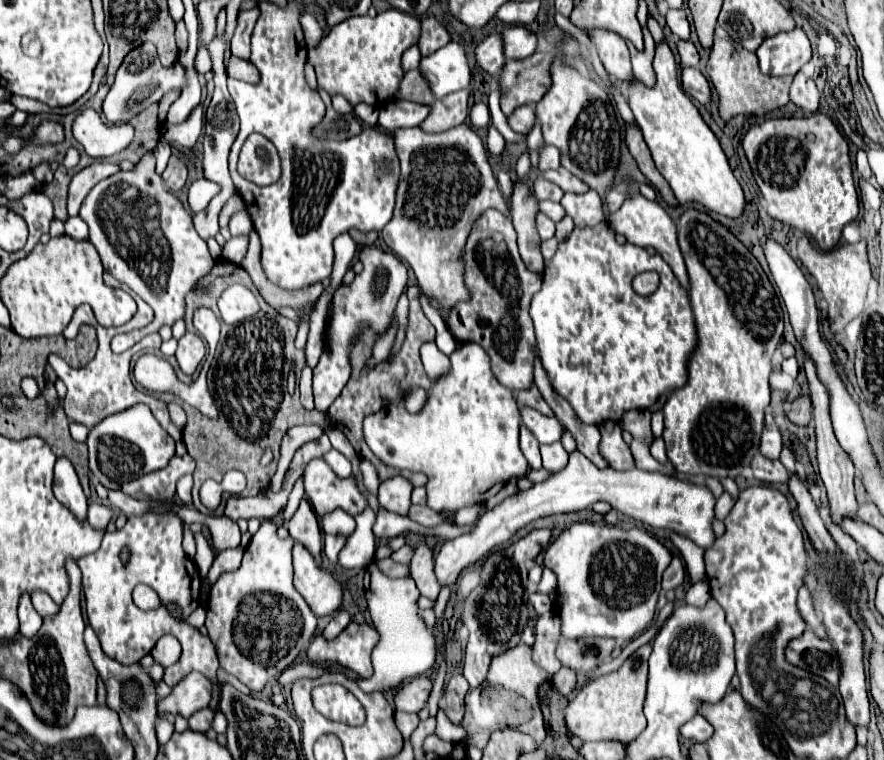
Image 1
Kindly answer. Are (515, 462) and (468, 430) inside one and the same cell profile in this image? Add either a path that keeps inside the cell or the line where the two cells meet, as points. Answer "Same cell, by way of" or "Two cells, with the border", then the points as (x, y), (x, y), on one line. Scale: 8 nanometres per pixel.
Same cell, by way of (493, 444)

